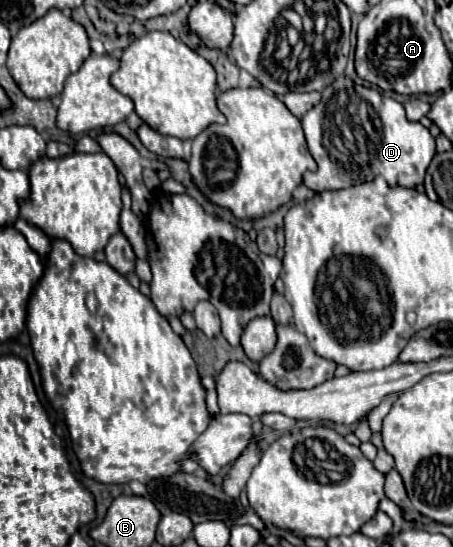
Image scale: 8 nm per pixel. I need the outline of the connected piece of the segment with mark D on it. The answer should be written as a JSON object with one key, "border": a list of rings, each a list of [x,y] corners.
{"border":[[[339,76],[321,94],[323,94],[321,102],[317,106],[313,106],[301,118],[309,152],[317,162],[317,170],[305,172],[305,176],[303,176],[303,184],[307,188],[311,188],[315,192],[341,190],[341,188],[349,188],[349,186],[373,180],[375,176],[385,178],[391,188],[395,188],[395,186],[417,188],[423,184],[425,170],[435,156],[435,138],[429,134],[429,130],[421,122],[409,122],[405,118],[403,104],[399,104],[393,98],[383,96],[379,90],[357,86],[345,76]]]}

